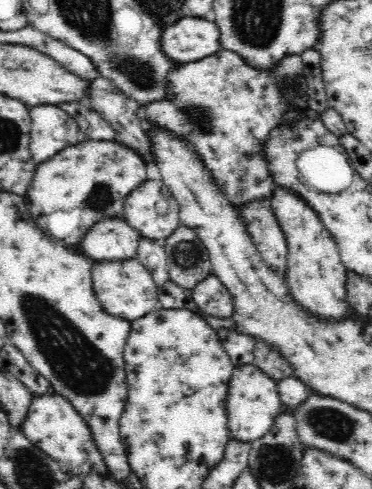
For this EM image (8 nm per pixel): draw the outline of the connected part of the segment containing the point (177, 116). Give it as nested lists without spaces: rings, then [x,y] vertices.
[[[222,49],[204,59],[176,67],[167,77],[169,94],[145,105],[146,121],[185,139],[208,168],[217,188],[234,208],[250,201],[269,199],[276,186],[264,156],[264,143],[270,131],[279,125],[282,116],[289,110],[289,101],[295,91],[287,89],[290,86],[295,88],[295,81],[304,75],[304,64],[300,55],[286,55],[276,66],[274,70],[258,70],[245,63],[241,55]]]

